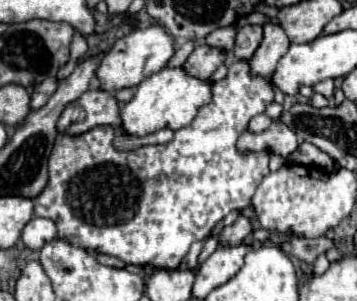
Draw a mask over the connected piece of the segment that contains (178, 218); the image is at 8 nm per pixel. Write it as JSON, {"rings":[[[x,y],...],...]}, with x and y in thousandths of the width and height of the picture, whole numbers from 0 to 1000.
{"rings":[[[655,206],[639,246],[594,279],[594,326],[566,365],[555,365],[543,405],[493,432],[487,465],[454,485],[398,485],[370,505],[325,505],[314,485],[319,425],[275,419],[224,452],[157,452],[151,498],[134,525],[134,611],[123,638],[95,664],[95,718],[140,724],[162,738],[162,791],[263,831],[325,850],[353,877],[420,877],[437,890],[499,890],[538,804],[571,797],[588,764],[655,698],[700,684],[700,658],[717,638],[728,598],[751,565],[751,505],[711,505],[672,518],[661,498],[661,458],[695,425],[706,385],[739,372],[768,332],[762,292],[728,252],[706,252],[695,206]]]}

